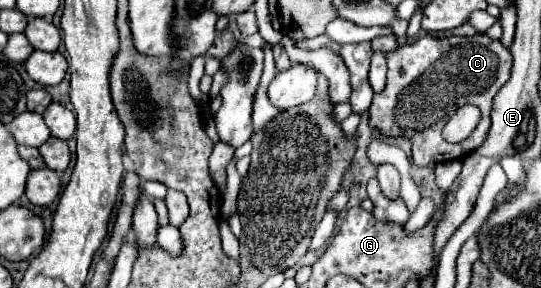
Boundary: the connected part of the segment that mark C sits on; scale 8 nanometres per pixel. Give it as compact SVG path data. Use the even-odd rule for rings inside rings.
M486 34L474 36L422 36L406 46L386 54L388 80L386 88L372 98L370 124L382 130L390 138L412 140L412 162L416 166L428 166L430 158L436 162L460 160L468 152L482 146L490 132L490 108L492 98L506 84L512 70L512 54L500 40L492 40ZM466 104L474 104L482 112L482 120L476 130L460 144L450 144L442 138L442 128L448 118Z

